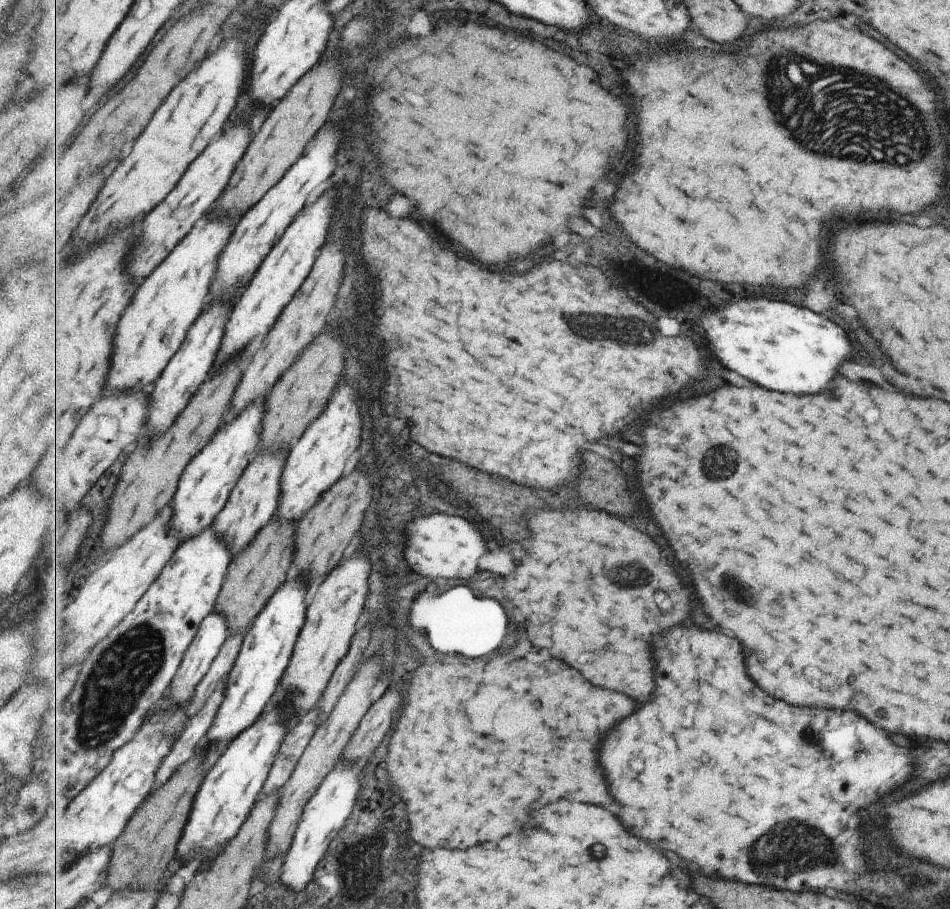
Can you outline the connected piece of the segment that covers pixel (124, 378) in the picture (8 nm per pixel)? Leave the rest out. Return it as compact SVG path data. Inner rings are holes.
M213 214L203 218L193 228L193 234L189 234L189 238L185 238L185 242L181 242L181 246L177 246L177 250L165 260L165 266L161 266L153 278L143 282L117 330L111 370L107 374L107 394L143 391L153 386L168 368L167 364L184 345L191 324L209 302L209 286L217 272L217 258L233 230L235 224L231 220L221 222L221 218L215 218Z

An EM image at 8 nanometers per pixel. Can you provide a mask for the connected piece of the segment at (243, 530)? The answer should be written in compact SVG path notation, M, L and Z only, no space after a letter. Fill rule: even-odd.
M261 450L260 454L256 458L253 458L252 463L241 475L236 488L232 490L228 504L225 505L220 516L216 518L214 531L228 545L234 555L234 560L274 520L281 496L282 478L286 460L287 457L284 456L284 451Z

